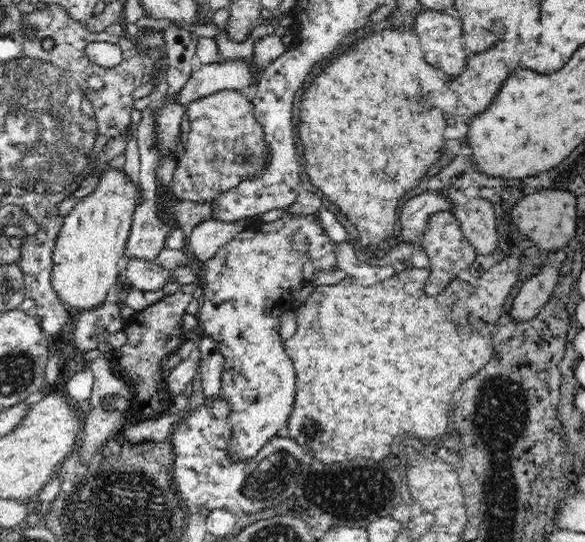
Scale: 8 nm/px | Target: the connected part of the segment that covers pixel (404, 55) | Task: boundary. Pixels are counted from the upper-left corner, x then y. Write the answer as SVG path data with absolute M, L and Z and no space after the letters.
M384 28L379 33L362 36L352 49L331 59L330 65L322 69L302 95L304 103L300 103L298 133L304 147L309 181L356 226L358 246L365 246L373 253L396 235L399 221L396 219L396 205L408 193L404 189L418 183L426 175L422 169L428 169L438 161L440 151L444 151L442 131L448 123L440 109L438 117L432 117L432 105L428 105L424 95L432 91L444 93L450 83L453 83L452 77L424 59L418 34Z

